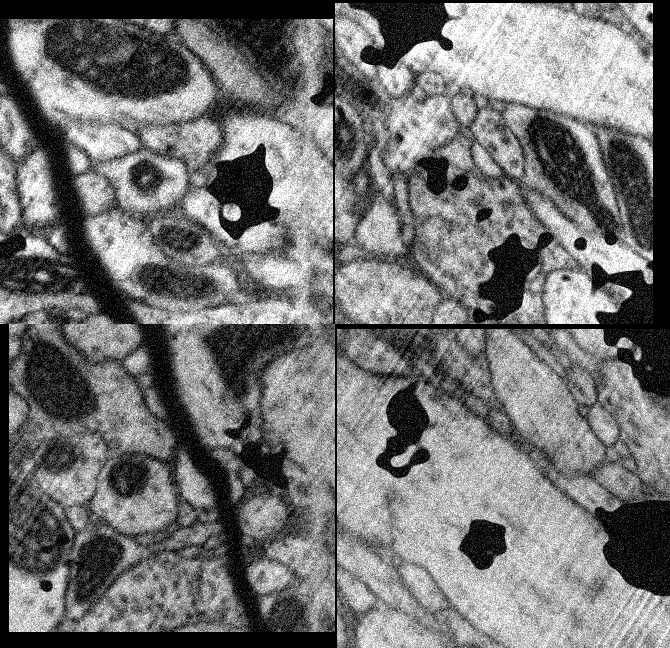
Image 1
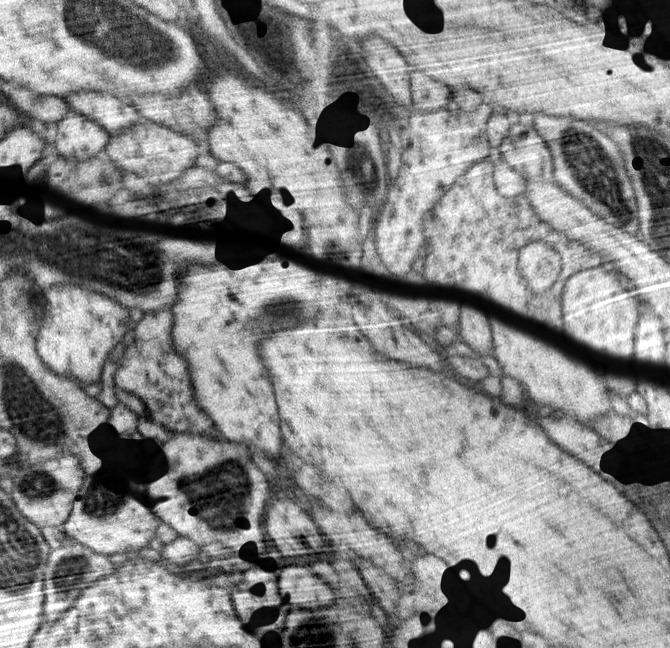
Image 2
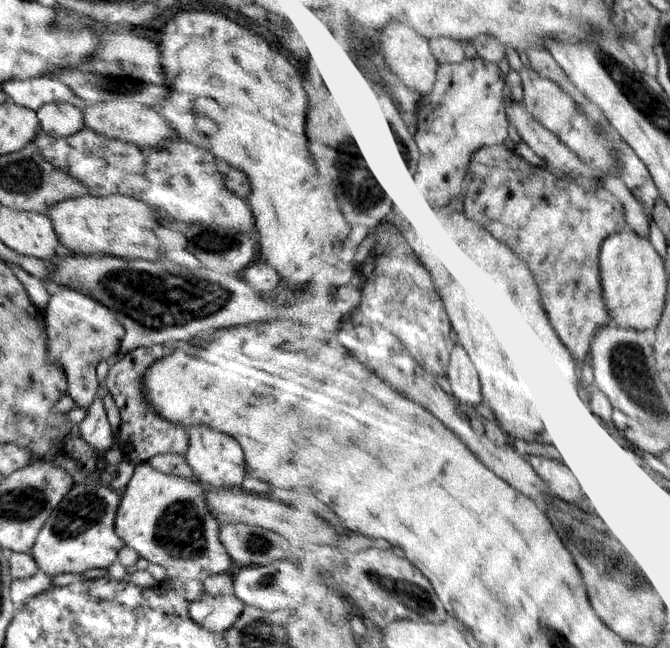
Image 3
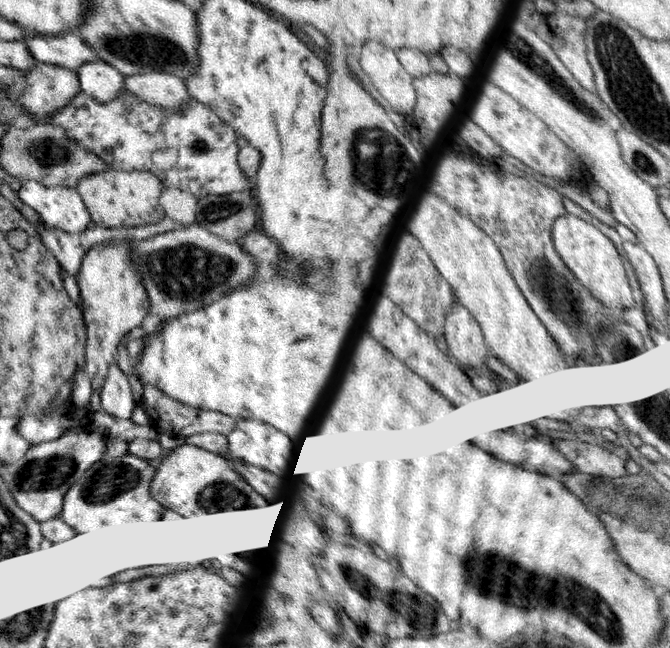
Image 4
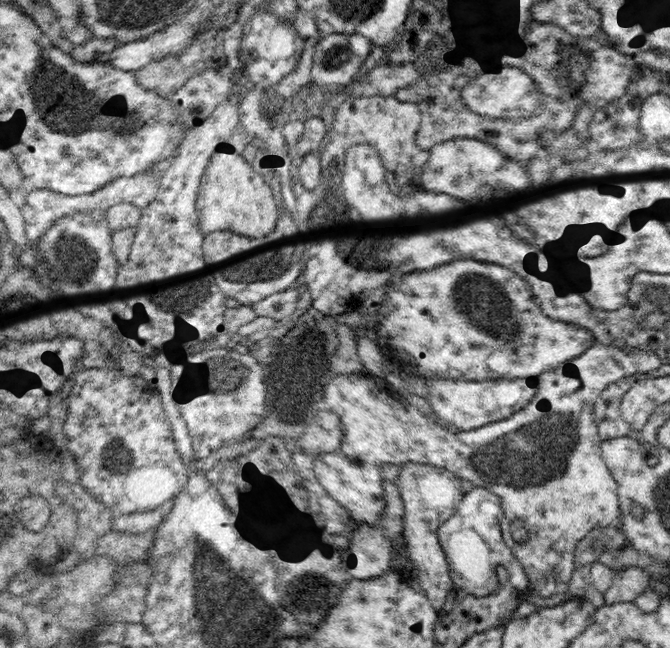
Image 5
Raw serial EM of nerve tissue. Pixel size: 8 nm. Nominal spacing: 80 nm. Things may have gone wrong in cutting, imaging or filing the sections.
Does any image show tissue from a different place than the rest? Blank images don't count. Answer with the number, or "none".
5

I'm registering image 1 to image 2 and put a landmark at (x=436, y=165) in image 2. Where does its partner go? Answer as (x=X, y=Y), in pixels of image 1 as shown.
(x=413, y=144)

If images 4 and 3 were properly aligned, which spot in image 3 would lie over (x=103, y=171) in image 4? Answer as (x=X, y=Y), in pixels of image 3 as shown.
(x=65, y=193)

